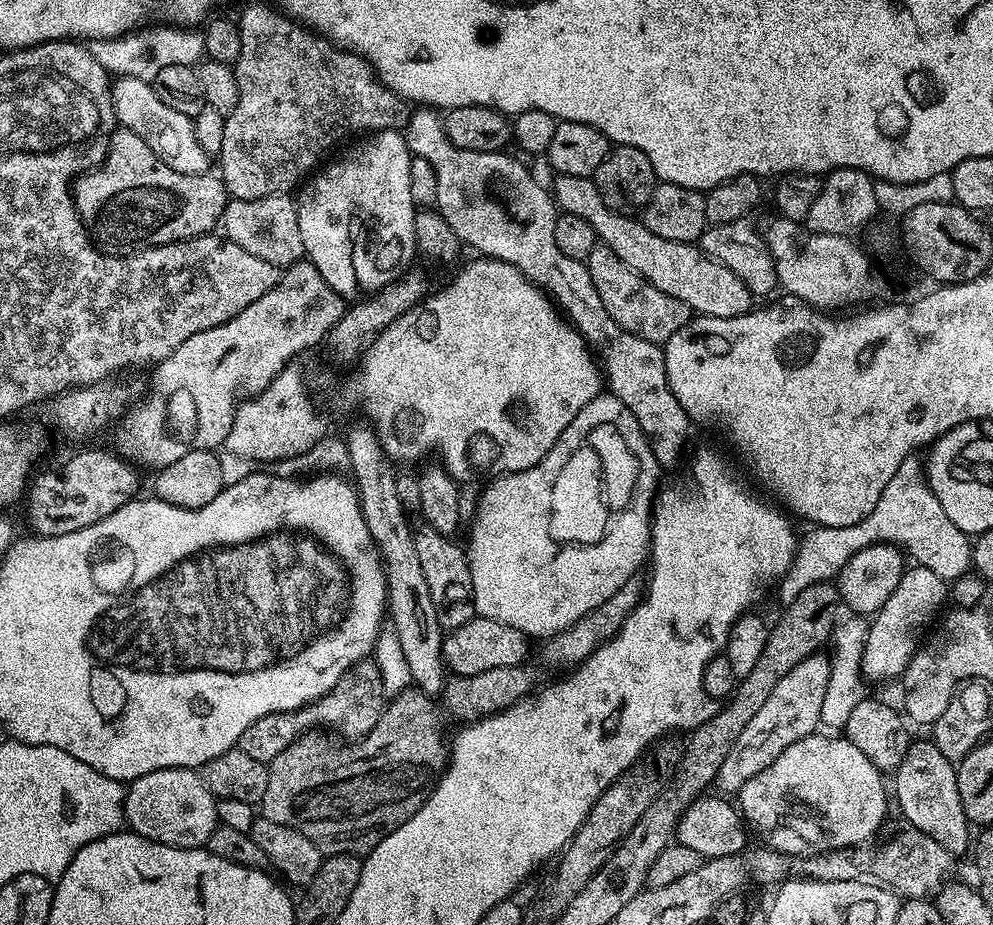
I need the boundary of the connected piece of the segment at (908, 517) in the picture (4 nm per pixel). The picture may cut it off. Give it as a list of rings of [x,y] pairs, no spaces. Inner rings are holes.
[[[916,454],[907,456],[902,466],[894,470],[894,478],[886,482],[886,490],[882,490],[878,506],[874,506],[868,519],[861,524],[835,529],[836,544],[844,552],[820,552],[821,533],[816,530],[812,530],[805,540],[803,537],[799,541],[796,557],[792,559],[792,565],[778,584],[781,605],[792,604],[794,598],[802,594],[802,590],[806,590],[806,586],[839,577],[852,555],[871,549],[875,545],[872,544],[875,540],[905,544],[909,554],[916,559],[913,561],[919,567],[934,570],[934,574],[938,574],[938,578],[942,578],[945,582],[953,582],[952,580],[958,579],[967,568],[969,570],[973,563],[973,545],[970,543],[969,533],[960,529],[958,524],[950,522],[950,518],[946,518],[946,510],[942,510],[938,498],[932,493],[925,465],[918,456]]]

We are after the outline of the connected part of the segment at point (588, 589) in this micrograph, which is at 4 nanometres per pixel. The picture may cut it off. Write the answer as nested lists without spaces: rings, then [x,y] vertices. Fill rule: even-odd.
[[[601,394],[601,395],[595,396],[595,398],[593,398],[592,401],[590,401],[586,406],[582,406],[582,410],[578,410],[578,414],[574,418],[574,422],[570,422],[570,426],[566,426],[566,430],[562,430],[562,434],[558,434],[558,442],[554,442],[554,446],[550,446],[550,450],[546,453],[545,456],[543,456],[543,458],[541,458],[540,461],[538,461],[537,464],[535,464],[534,466],[530,466],[526,470],[522,470],[521,472],[509,472],[507,474],[497,475],[495,479],[493,479],[491,483],[489,483],[489,484],[492,484],[492,483],[493,484],[490,485],[489,488],[486,489],[485,492],[481,494],[480,505],[478,505],[476,508],[476,521],[474,521],[472,524],[472,537],[469,538],[468,544],[466,543],[466,553],[467,553],[467,558],[468,558],[469,570],[470,570],[470,574],[472,575],[472,580],[473,580],[472,600],[475,604],[475,615],[485,616],[486,618],[490,618],[494,622],[502,622],[506,626],[514,626],[515,628],[522,629],[525,635],[530,638],[535,638],[535,636],[540,636],[539,638],[547,638],[547,637],[556,635],[556,633],[561,632],[562,630],[566,630],[570,626],[574,626],[574,622],[578,622],[578,618],[582,618],[582,614],[586,614],[590,610],[594,610],[598,606],[602,606],[602,602],[606,602],[606,598],[610,598],[610,594],[614,594],[614,590],[618,590],[618,586],[622,586],[623,584],[626,583],[626,581],[633,579],[634,574],[639,573],[636,571],[639,570],[640,563],[642,563],[643,560],[645,563],[646,557],[649,555],[649,552],[650,552],[650,544],[644,541],[644,536],[646,536],[649,539],[652,538],[651,524],[647,528],[644,528],[644,508],[640,508],[640,500],[636,500],[636,512],[634,512],[634,499],[632,498],[628,500],[627,506],[625,506],[624,508],[620,510],[613,511],[608,517],[606,533],[604,533],[602,540],[600,540],[596,544],[581,544],[577,546],[574,544],[557,543],[556,540],[551,537],[551,534],[548,533],[548,515],[550,514],[551,490],[552,490],[552,487],[554,486],[554,482],[555,482],[556,477],[559,474],[559,471],[562,470],[562,466],[566,465],[566,460],[570,458],[572,454],[574,454],[576,448],[578,447],[578,440],[576,440],[576,436],[580,436],[580,438],[587,438],[587,436],[590,435],[591,431],[596,428],[596,416],[600,416],[600,420],[604,420],[604,416],[612,416],[612,412],[620,412],[620,428],[639,428],[637,421],[635,424],[632,424],[633,420],[635,420],[634,414],[630,414],[630,410],[628,409],[628,407],[625,406],[622,403],[622,401],[617,398],[617,396],[613,396],[611,394]]]

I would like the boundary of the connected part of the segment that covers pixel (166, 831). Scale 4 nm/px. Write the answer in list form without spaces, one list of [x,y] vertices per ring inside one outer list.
[[[163,768],[142,774],[127,785],[124,793],[124,819],[131,831],[147,840],[175,848],[203,848],[218,825],[216,802],[216,797],[204,785],[203,775],[190,768]]]

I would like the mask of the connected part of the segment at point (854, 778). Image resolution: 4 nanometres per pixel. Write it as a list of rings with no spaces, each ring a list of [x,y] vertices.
[[[813,734],[794,742],[766,770],[754,774],[738,793],[738,808],[743,819],[764,832],[767,847],[776,848],[793,858],[803,858],[821,852],[839,852],[853,846],[864,846],[868,839],[880,828],[884,815],[888,812],[890,796],[884,793],[882,772],[872,764],[870,758],[847,738],[832,734],[820,736]]]

